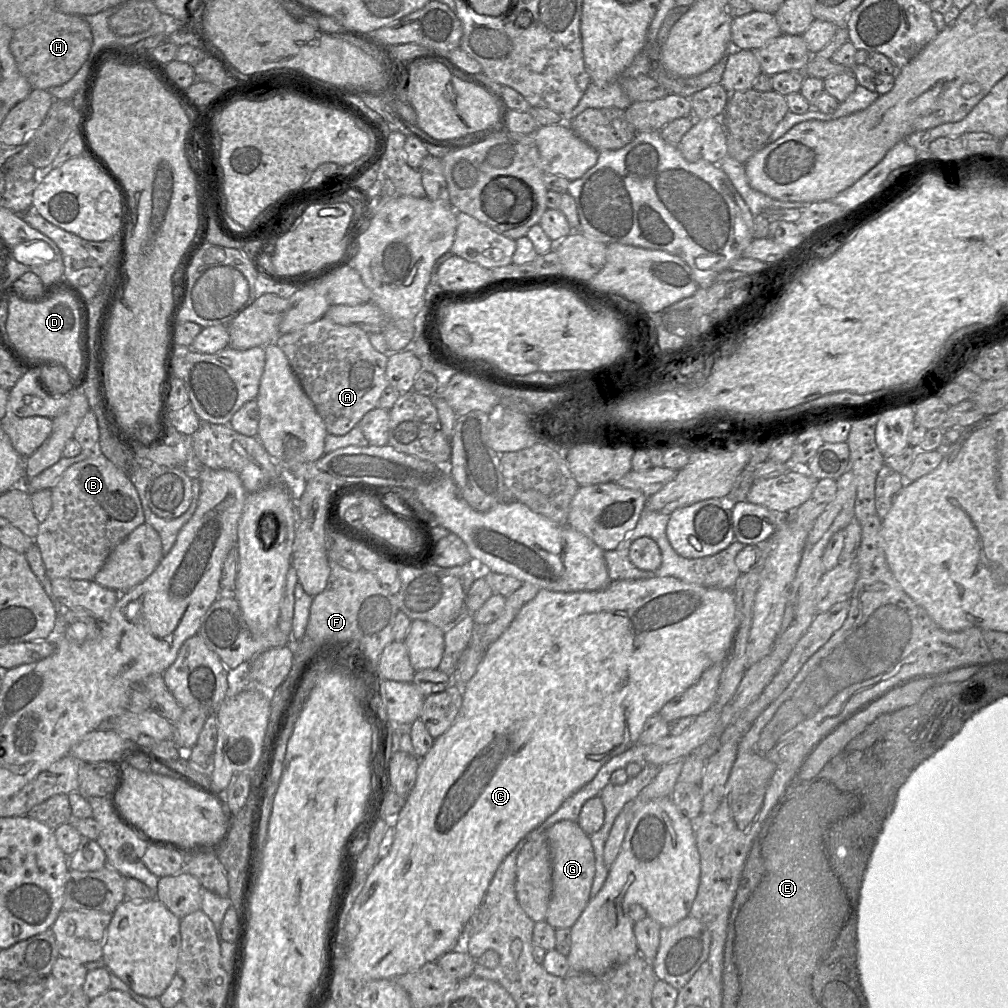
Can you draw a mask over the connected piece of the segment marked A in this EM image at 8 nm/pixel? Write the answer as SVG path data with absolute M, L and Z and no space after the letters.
M324 316L301 329L279 335L275 343L288 358L303 390L314 404L329 434L337 436L347 434L367 412L377 407L383 391L389 386L386 377L388 357L371 345L369 333L359 326L337 324Z

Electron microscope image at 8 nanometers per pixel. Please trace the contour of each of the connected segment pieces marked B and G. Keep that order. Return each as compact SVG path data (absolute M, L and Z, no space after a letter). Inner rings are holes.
M92 451L91 457L67 468L58 483L51 489L52 508L47 518L39 524L38 533L34 538L50 579L93 580L115 546L135 528L145 523L138 492L129 476L103 454Z
M562 820L547 830L552 861L552 894L545 921L557 929L571 928L590 901L595 857L590 837L578 822Z

